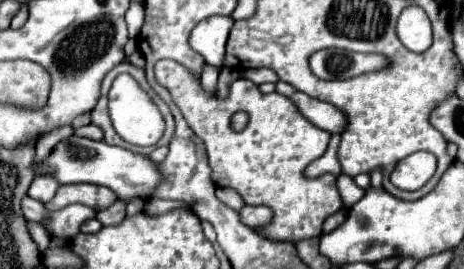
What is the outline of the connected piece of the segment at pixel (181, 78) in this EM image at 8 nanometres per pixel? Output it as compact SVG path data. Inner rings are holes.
M169 59L157 63L157 81L171 91L173 101L183 109L183 115L187 115L191 129L203 137L213 171L211 181L217 187L235 189L245 205L265 205L265 201L273 201L273 205L267 205L273 217L263 225L261 235L271 237L271 241L291 243L311 239L321 233L323 221L343 207L333 175L317 179L303 177L303 169L325 153L331 135L311 125L287 97L279 93L263 95L255 83L239 78L229 85L229 95L219 99L217 93L203 89L199 77L193 77L181 63ZM237 111L249 115L243 131L231 127L231 117Z

